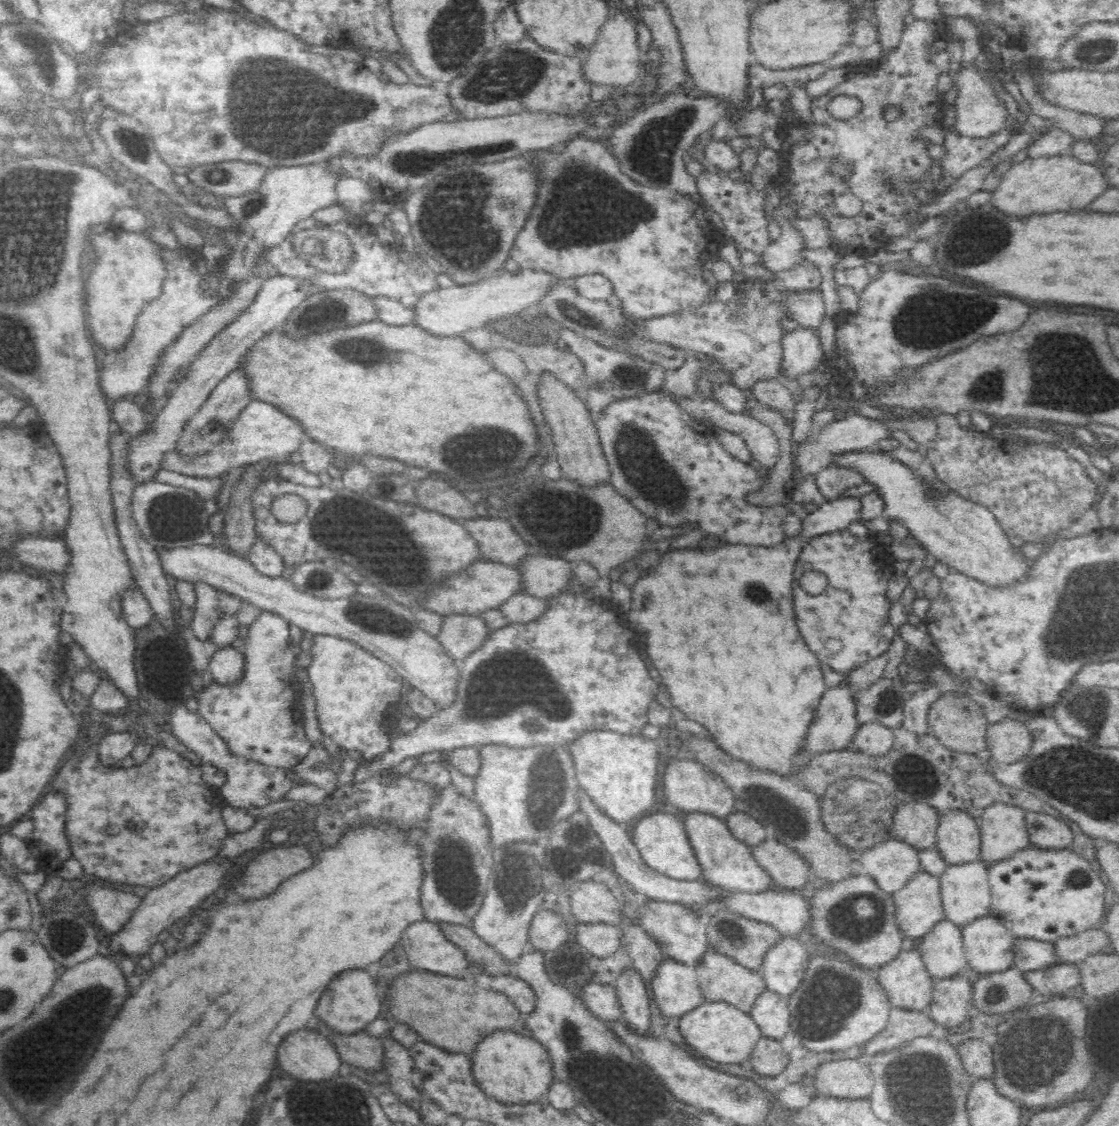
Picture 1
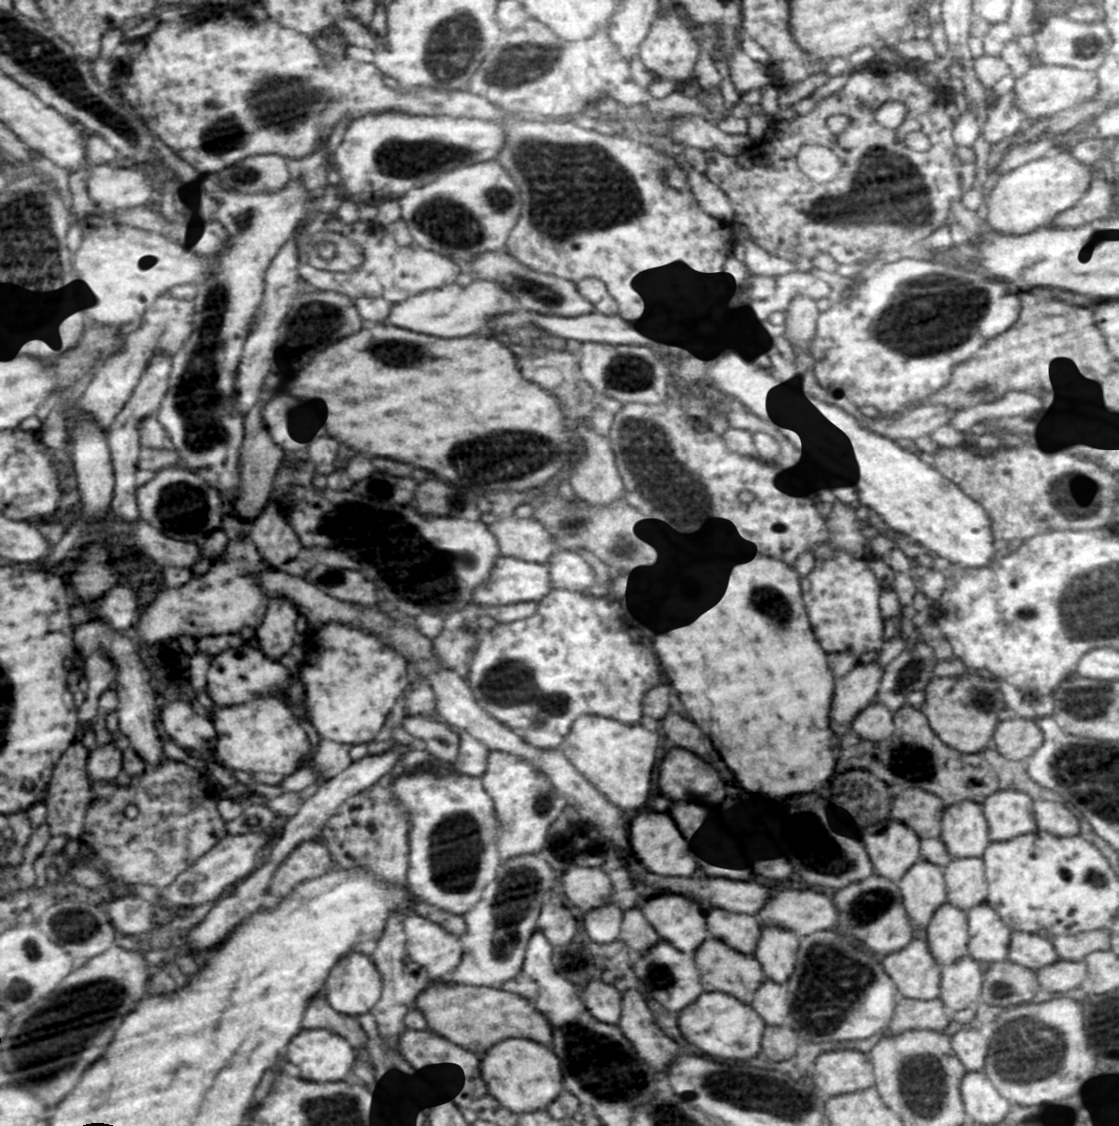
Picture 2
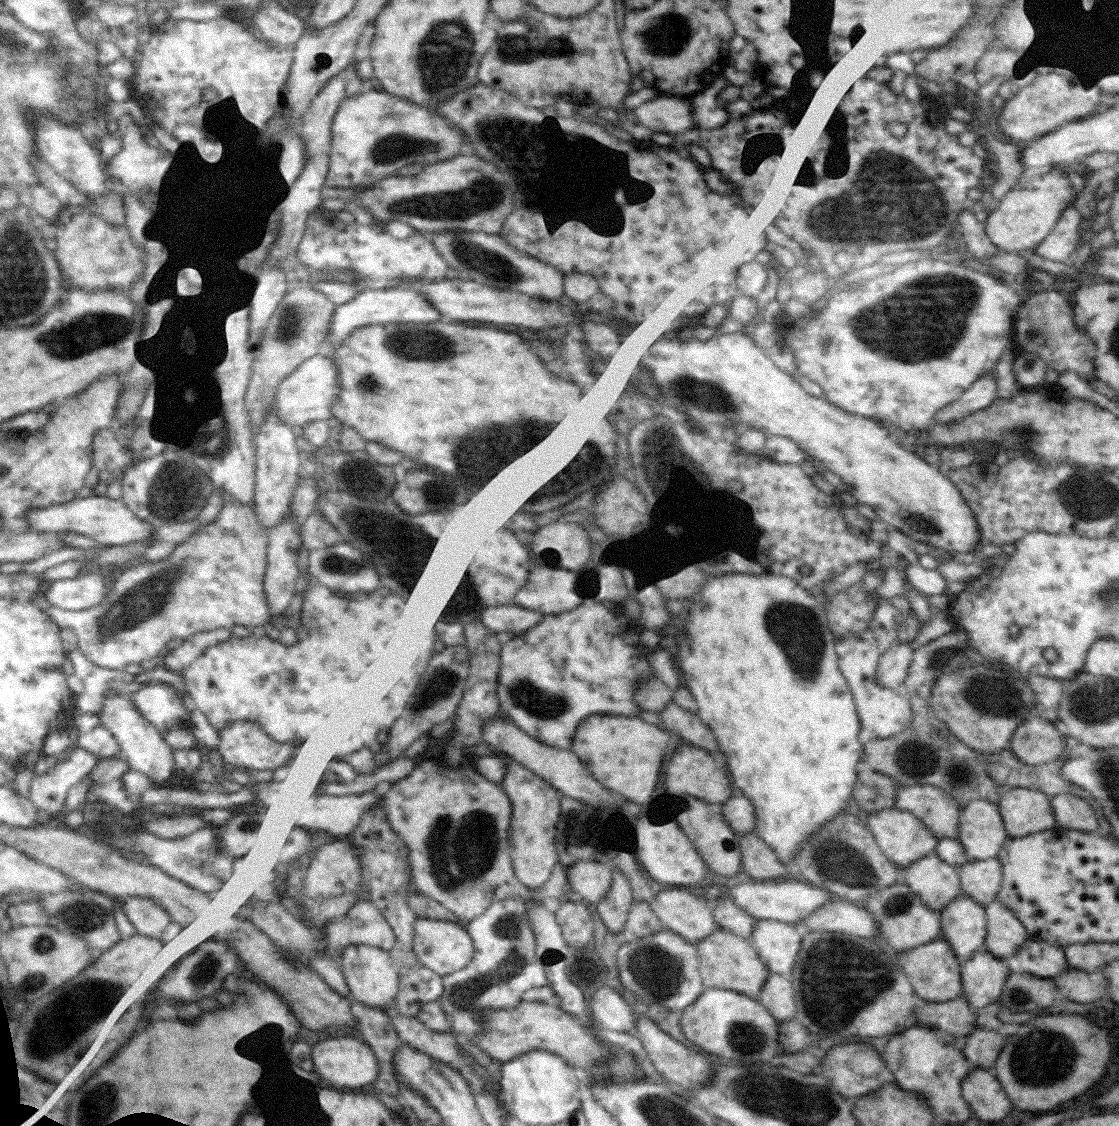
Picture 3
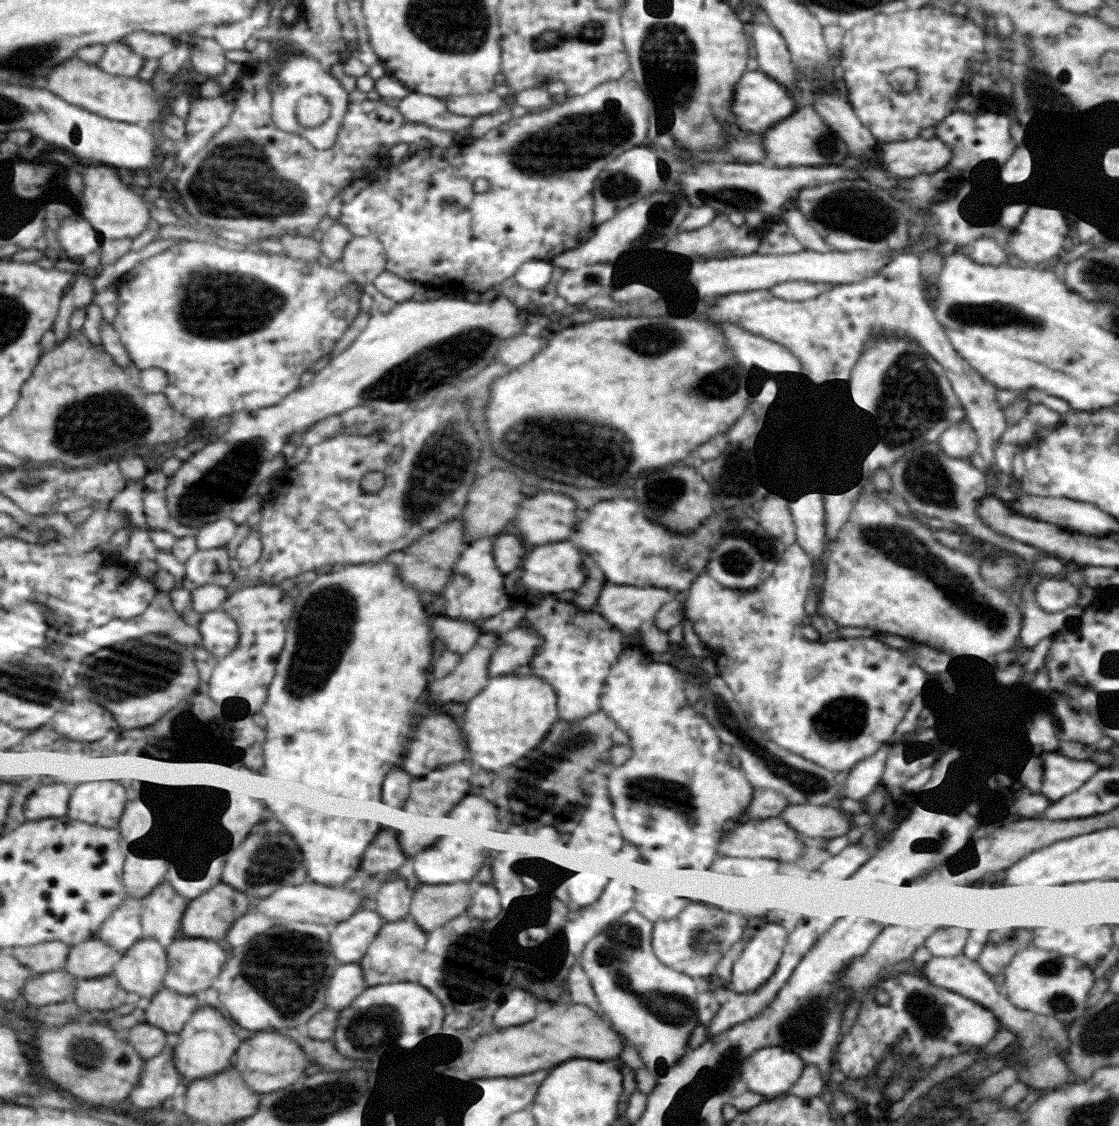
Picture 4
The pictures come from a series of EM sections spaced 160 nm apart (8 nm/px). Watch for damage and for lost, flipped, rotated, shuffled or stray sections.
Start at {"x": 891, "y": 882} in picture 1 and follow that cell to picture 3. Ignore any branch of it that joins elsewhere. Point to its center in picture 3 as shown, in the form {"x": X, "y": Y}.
{"x": 903, "y": 839}

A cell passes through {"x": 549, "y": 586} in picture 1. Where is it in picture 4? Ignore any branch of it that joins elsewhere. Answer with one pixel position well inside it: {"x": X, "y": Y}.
{"x": 508, "y": 551}

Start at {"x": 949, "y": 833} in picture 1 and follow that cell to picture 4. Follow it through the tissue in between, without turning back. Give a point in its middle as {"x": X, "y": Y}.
{"x": 143, "y": 825}

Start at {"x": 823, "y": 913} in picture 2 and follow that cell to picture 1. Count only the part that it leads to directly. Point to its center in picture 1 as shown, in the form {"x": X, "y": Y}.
{"x": 790, "y": 913}

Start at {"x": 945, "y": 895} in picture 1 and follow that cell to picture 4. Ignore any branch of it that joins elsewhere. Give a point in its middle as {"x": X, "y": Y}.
{"x": 144, "y": 871}

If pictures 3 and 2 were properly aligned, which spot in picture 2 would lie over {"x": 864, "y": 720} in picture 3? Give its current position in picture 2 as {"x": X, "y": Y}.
{"x": 854, "y": 712}

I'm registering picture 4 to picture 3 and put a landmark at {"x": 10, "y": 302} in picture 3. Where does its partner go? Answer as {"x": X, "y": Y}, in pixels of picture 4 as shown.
{"x": 1101, "y": 295}

